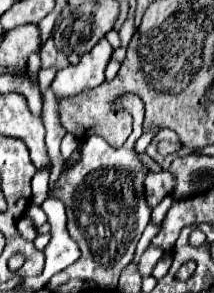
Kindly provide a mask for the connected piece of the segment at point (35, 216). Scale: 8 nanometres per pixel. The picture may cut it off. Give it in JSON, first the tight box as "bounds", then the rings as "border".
{"bounds":[24,203,46,227],"border":[[[30,203],[30,205],[26,207],[26,213],[24,213],[24,215],[30,217],[30,219],[34,221],[36,227],[40,227],[40,225],[46,223],[46,215],[44,215],[44,211],[42,211],[38,205],[34,205],[34,203]]]}

